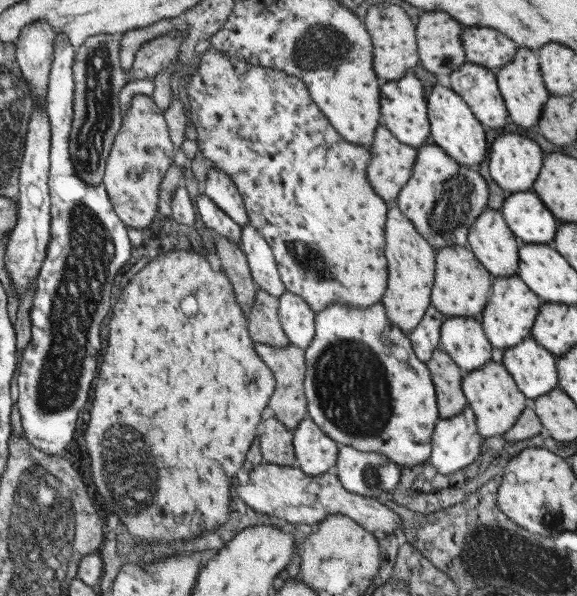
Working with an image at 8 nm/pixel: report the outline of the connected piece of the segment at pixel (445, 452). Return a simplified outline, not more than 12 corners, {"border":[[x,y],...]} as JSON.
{"border":[[475,414],[435,424],[428,462],[445,475],[479,457]]}

